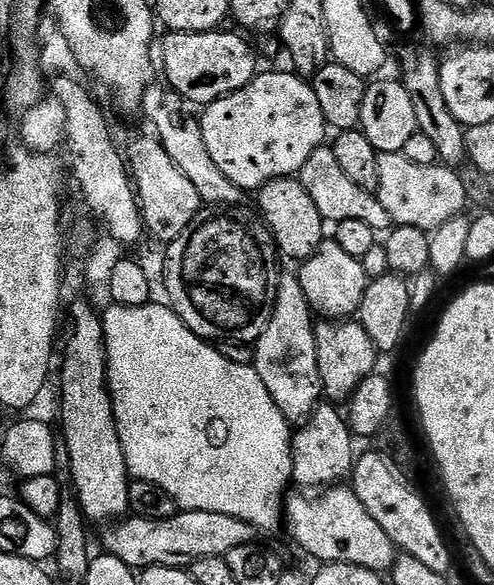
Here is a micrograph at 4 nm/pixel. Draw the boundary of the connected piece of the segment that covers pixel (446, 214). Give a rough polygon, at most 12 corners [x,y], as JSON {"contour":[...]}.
{"contour":[[379,154],[391,224],[431,233],[468,207],[462,176]]}

